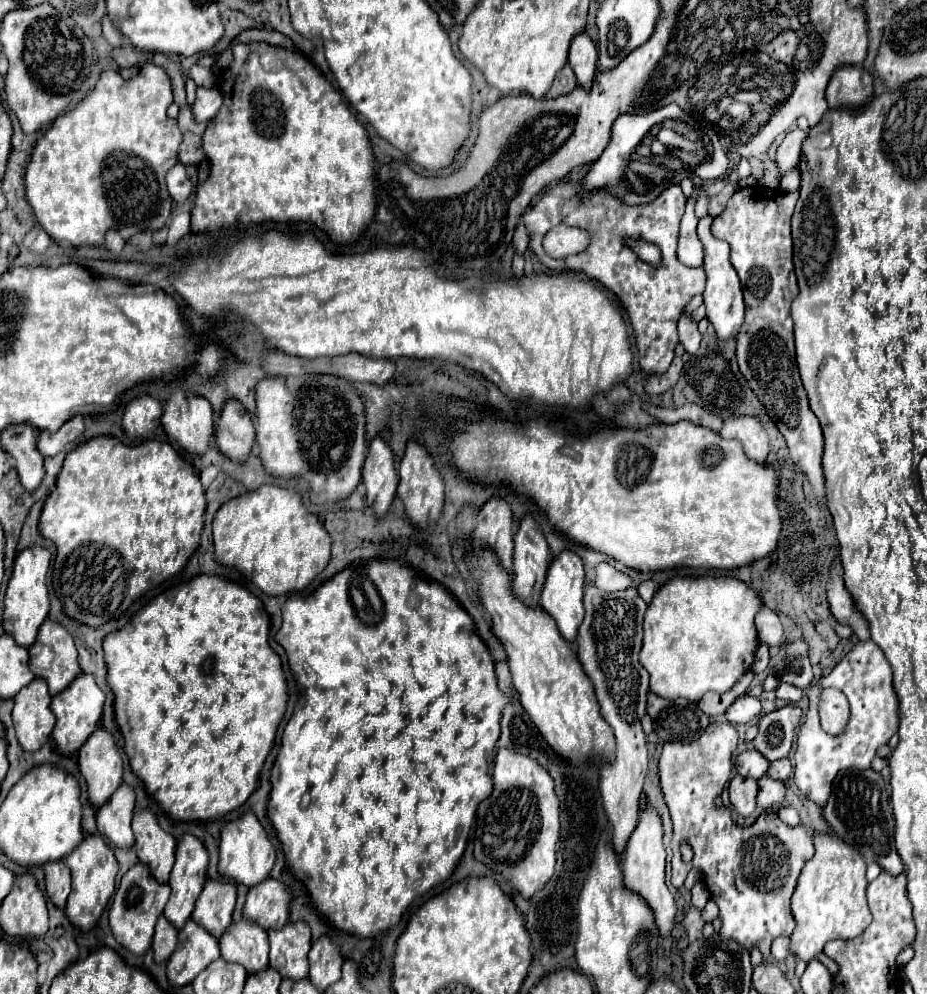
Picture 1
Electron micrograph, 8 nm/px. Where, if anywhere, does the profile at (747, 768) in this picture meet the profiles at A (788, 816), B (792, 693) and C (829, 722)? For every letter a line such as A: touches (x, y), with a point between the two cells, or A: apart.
A: apart
B: apart
C: apart

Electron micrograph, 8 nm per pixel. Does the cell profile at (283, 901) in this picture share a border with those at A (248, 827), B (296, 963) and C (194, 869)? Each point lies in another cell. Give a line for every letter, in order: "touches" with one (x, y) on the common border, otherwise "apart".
A: touches (260, 882)
B: touches (278, 928)
C: apart

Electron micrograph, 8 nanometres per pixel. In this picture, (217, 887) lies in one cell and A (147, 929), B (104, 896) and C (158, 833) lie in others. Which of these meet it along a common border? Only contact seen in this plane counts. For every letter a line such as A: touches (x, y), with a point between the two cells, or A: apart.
A: apart
B: apart
C: apart

